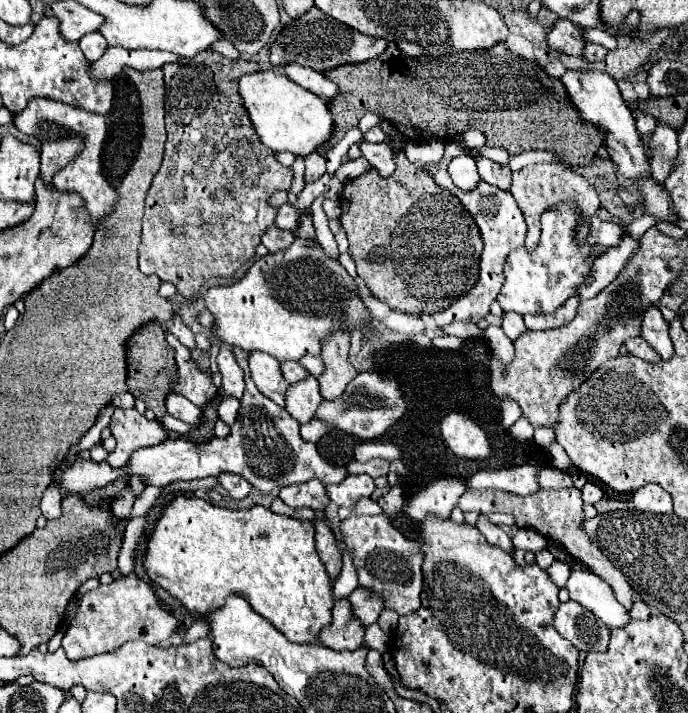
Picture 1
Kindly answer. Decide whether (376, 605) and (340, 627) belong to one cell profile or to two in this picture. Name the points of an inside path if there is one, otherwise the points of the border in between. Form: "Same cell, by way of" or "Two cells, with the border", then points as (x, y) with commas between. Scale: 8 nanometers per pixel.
Two cells, with the border (348, 598), (350, 611), (352, 612), (353, 618), (357, 620), (359, 624), (362, 624), (365, 628)

